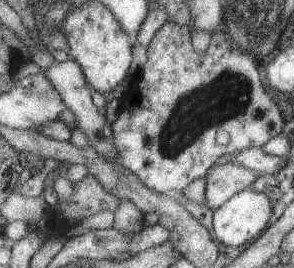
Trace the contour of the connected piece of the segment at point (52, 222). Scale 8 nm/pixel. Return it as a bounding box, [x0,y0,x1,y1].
[46,173,121,240]

